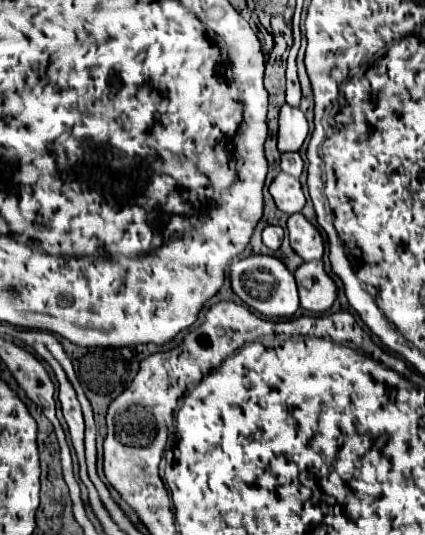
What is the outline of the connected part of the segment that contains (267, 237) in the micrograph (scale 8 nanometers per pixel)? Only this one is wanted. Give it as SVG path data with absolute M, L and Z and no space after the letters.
M267 226L263 230L263 244L271 250L277 250L283 240L283 228L281 226Z

